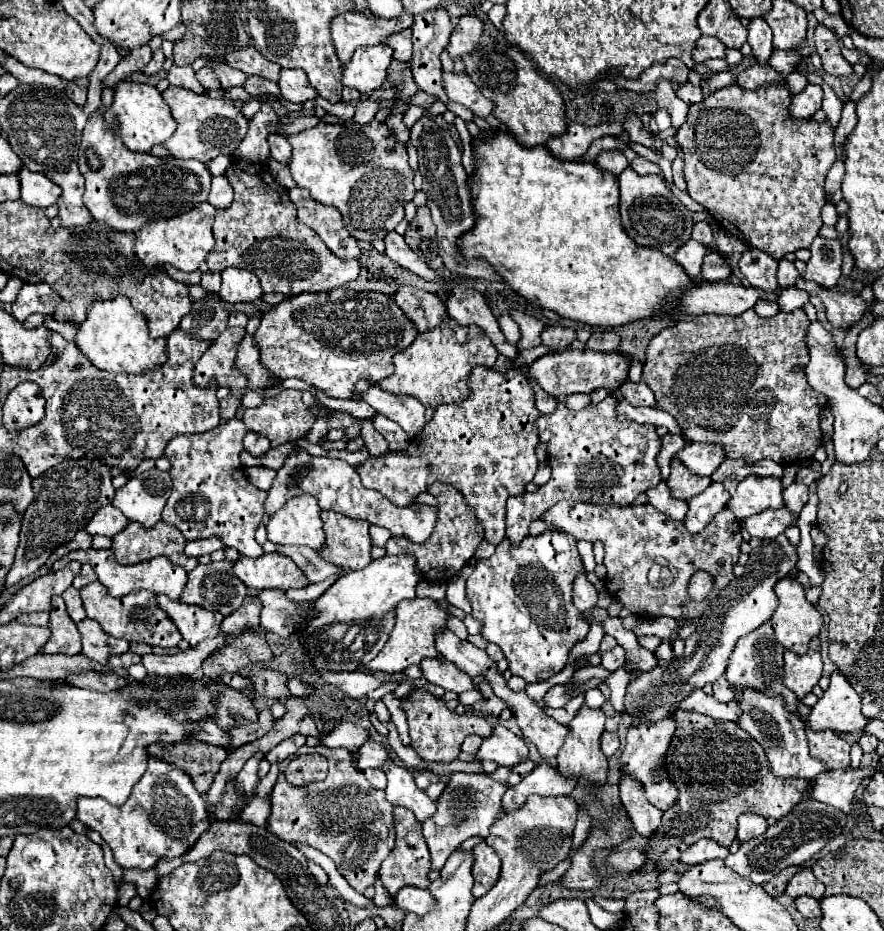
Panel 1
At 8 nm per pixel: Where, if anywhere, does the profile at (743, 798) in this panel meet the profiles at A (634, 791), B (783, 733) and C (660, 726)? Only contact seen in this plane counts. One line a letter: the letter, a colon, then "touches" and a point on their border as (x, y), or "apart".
A: touches (657, 827)
B: touches (767, 757)
C: touches (665, 767)

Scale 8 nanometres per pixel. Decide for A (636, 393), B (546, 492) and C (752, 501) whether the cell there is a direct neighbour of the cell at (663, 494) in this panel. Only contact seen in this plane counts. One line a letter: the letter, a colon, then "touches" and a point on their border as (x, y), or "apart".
A: apart
B: touches (653, 486)
C: apart

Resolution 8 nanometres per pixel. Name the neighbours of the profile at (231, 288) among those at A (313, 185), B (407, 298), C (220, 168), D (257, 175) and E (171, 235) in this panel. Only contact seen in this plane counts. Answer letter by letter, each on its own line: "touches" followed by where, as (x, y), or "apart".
A: apart
B: apart
C: apart
D: touches (246, 270)
E: apart

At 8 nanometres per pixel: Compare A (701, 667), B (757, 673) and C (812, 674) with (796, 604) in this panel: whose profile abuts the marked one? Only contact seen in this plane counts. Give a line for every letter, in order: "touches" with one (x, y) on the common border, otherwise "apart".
A: touches (776, 594)
B: touches (775, 636)
C: touches (807, 648)

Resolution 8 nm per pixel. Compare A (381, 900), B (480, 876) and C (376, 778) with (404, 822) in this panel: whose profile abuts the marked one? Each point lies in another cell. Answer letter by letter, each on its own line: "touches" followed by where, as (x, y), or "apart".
A: touches (384, 886)
B: apart
C: apart

